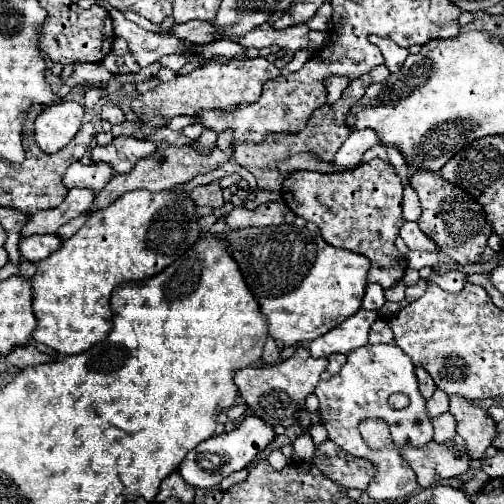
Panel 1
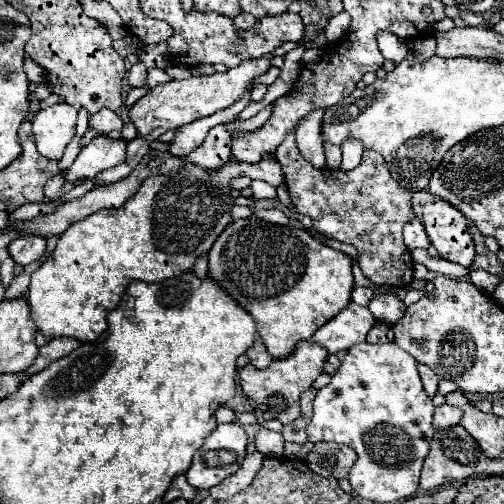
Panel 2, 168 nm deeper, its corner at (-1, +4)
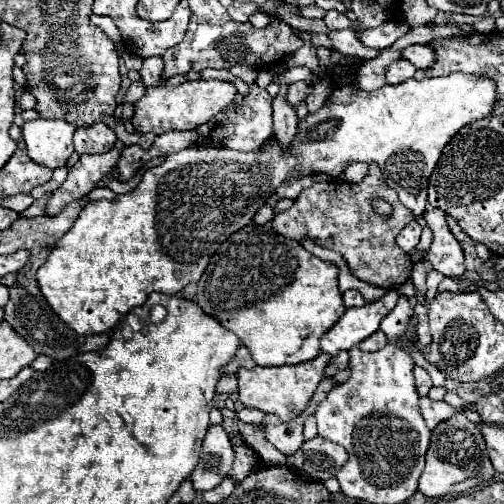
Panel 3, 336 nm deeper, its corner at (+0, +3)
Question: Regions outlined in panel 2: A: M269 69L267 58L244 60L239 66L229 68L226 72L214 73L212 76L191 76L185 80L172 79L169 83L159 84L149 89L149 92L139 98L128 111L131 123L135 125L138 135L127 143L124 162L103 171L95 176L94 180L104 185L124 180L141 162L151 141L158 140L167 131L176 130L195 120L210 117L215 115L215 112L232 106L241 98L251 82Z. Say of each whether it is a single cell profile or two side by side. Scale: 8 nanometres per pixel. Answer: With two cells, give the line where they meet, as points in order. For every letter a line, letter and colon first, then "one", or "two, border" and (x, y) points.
A: one

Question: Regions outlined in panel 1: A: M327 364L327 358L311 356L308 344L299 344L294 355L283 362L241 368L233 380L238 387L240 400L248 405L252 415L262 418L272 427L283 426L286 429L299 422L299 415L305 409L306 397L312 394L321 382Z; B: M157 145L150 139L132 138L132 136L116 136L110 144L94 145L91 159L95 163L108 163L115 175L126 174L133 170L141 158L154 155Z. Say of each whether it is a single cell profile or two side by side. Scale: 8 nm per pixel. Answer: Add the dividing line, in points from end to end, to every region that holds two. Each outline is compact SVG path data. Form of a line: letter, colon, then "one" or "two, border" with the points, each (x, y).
A: one
B: one

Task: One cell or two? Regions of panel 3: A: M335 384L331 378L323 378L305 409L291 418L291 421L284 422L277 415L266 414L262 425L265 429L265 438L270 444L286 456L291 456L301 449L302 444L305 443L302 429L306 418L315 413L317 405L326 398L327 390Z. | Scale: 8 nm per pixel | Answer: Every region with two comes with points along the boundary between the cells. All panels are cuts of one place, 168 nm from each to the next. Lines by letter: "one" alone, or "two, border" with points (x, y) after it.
A: one

